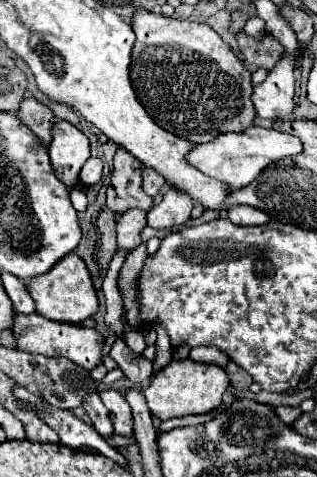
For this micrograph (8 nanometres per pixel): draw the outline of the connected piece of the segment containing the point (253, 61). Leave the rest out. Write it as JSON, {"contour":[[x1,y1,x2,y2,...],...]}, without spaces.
{"contour":[[241,31,237,33,237,43,241,49,241,61,247,67,263,67,271,71,277,61,285,57,285,47,281,47,281,43,269,33,261,39,253,39,245,31]]}

